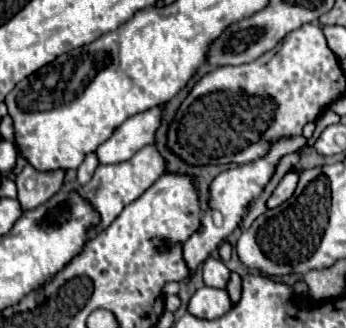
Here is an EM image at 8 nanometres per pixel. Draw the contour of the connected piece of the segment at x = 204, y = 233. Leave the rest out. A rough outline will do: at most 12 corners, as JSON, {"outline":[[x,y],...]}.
{"outline":[[304,136],[278,138],[262,158],[224,170],[184,248],[194,272],[240,226]]}

